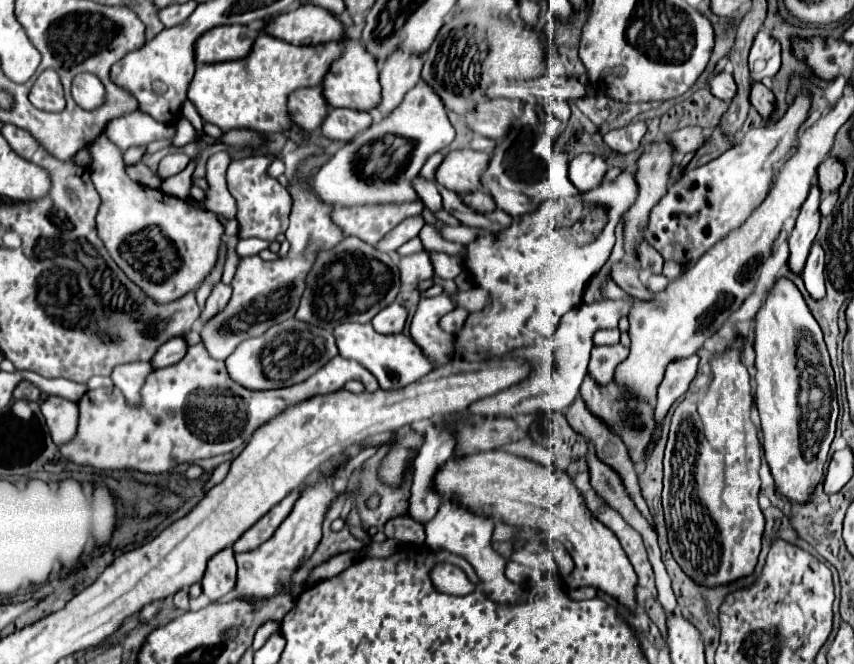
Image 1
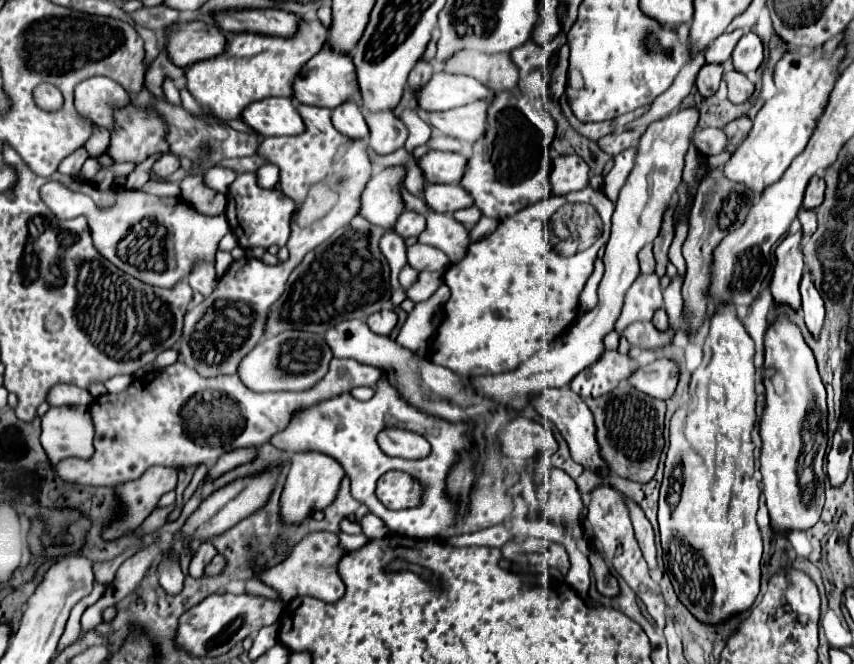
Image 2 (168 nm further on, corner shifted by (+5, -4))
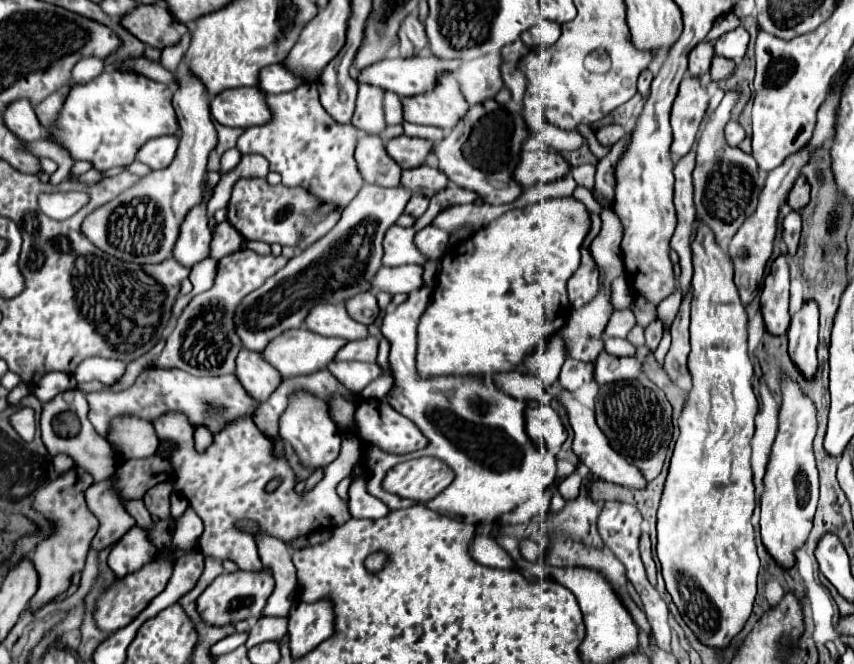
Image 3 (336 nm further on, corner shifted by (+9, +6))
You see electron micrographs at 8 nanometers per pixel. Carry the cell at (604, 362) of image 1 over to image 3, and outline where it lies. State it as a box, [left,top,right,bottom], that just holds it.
[559,358,593,392]

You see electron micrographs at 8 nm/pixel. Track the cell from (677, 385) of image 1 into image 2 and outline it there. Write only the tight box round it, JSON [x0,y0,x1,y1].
[629,358,679,400]

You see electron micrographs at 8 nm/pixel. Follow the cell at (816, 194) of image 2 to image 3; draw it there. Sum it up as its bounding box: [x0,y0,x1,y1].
[787,176,809,210]

